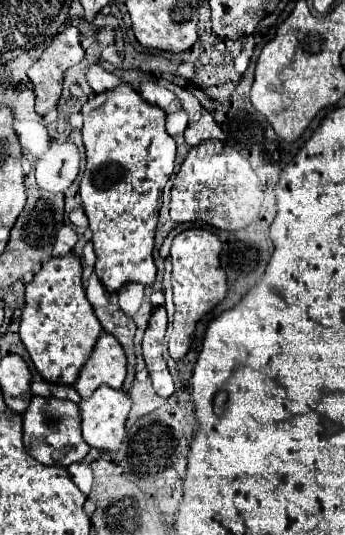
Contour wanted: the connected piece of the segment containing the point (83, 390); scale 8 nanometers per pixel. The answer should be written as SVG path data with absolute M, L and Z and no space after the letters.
M101 333L97 339L89 359L85 361L79 377L75 381L75 391L81 399L87 399L99 385L109 385L113 389L121 389L125 379L125 353L109 333Z

